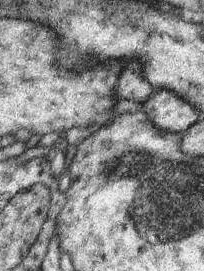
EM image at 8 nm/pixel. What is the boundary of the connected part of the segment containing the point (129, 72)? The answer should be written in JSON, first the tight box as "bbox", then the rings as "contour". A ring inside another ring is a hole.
{"bbox":[112,60,157,104],"contour":[[[138,60],[124,62],[120,70],[120,78],[116,78],[116,84],[112,88],[112,98],[129,100],[142,104],[146,98],[150,98],[157,88],[152,88],[142,76],[140,76],[140,64]]]}

